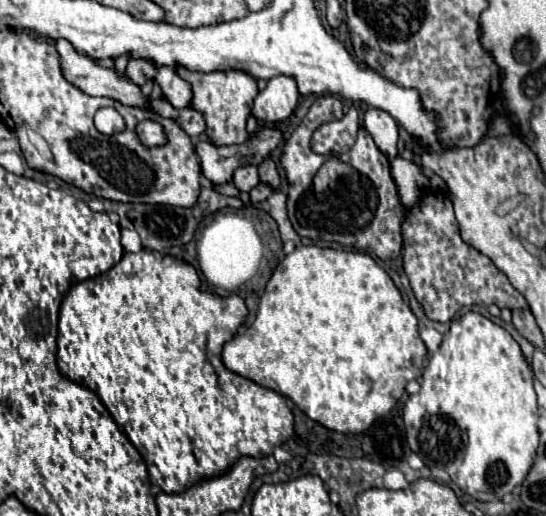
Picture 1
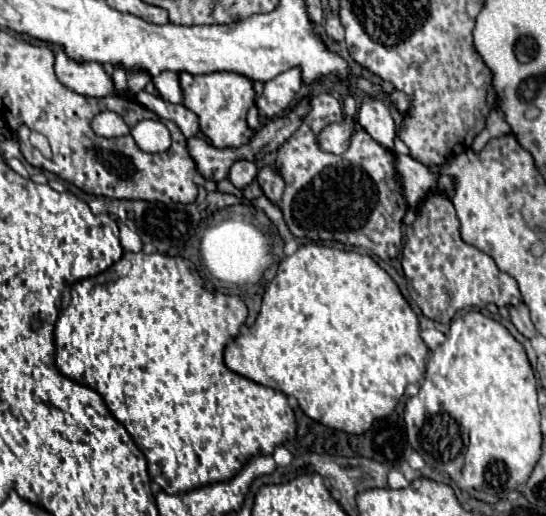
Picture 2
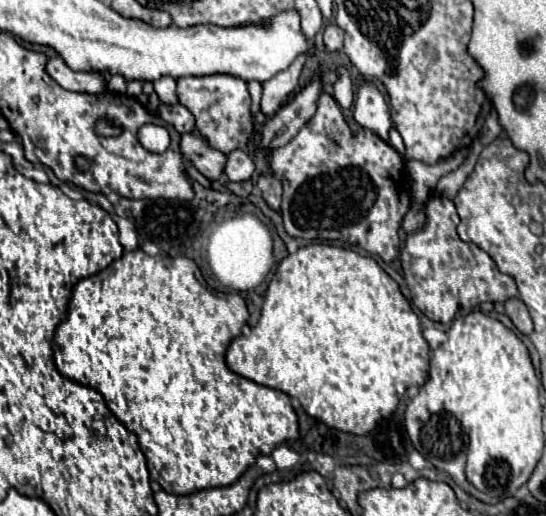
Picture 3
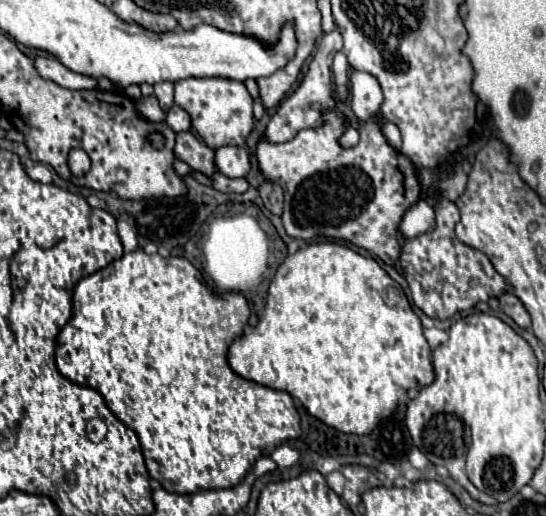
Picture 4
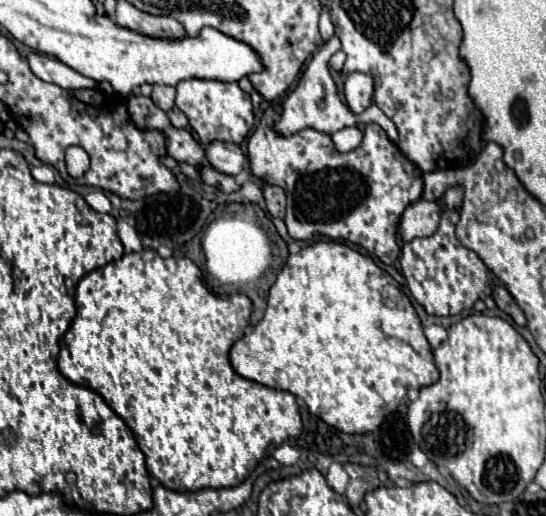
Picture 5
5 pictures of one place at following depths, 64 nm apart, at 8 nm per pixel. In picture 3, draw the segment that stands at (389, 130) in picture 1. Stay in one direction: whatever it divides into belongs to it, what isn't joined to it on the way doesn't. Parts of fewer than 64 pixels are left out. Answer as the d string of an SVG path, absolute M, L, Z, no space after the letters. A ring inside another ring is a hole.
M358 86L354 100L354 120L376 132L380 138L388 140L388 130L392 122L388 118L388 106L382 92L376 86Z

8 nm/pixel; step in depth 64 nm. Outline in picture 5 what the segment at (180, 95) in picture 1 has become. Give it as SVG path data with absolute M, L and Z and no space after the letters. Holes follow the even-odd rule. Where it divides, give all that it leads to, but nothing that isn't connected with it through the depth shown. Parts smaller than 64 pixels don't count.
M154 84L154 90L152 90L152 102L160 108L160 110L170 110L174 106L174 98L176 98L176 88L174 86L160 86L160 84Z

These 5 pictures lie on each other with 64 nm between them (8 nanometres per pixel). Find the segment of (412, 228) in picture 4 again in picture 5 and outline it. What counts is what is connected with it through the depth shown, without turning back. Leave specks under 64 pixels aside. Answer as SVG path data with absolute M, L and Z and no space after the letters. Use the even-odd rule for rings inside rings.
M424 198L412 202L400 218L398 232L402 242L432 236L440 222L440 214L442 214L442 208L438 202L428 202Z

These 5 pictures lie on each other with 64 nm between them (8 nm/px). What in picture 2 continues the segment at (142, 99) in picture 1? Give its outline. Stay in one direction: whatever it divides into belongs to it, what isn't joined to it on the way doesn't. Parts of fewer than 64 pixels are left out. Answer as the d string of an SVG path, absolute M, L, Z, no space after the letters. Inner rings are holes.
M56 48L54 54L56 54L56 62L54 62L56 78L66 88L84 96L94 96L94 98L118 94L114 90L112 78L104 72L100 64L88 62L88 66L76 66L76 62L72 62L60 48Z

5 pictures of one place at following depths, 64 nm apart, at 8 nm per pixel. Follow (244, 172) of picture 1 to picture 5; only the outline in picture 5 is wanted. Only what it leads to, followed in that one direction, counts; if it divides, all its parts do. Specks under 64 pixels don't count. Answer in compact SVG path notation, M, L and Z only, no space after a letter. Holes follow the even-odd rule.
M214 140L204 146L204 154L212 168L216 168L218 172L230 174L230 176L238 174L246 164L244 152L240 150L238 144L232 144L232 142Z

